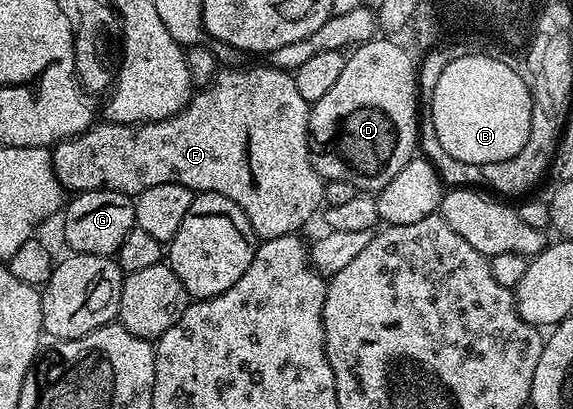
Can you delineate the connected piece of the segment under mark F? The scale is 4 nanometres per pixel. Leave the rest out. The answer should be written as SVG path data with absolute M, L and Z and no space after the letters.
M264 64L264 66L247 66L244 70L227 69L231 68L220 69L211 83L196 89L192 93L191 99L187 101L187 106L181 108L181 112L177 112L165 120L141 122L138 124L121 124L120 122L103 120L100 121L100 126L99 123L93 124L84 134L78 134L76 138L67 138L64 142L55 143L51 150L51 163L64 191L112 190L113 192L138 196L141 192L145 192L145 188L153 188L153 184L176 182L182 186L188 186L193 192L229 196L229 200L233 200L237 204L237 208L241 208L241 212L245 212L245 216L253 228L256 239L266 240L302 231L302 226L318 212L319 206L321 210L321 207L324 205L323 187L325 185L325 179L316 172L315 166L311 163L311 139L309 137L311 106L305 100L305 96L301 96L301 92L297 92L294 73L279 70L270 64Z

